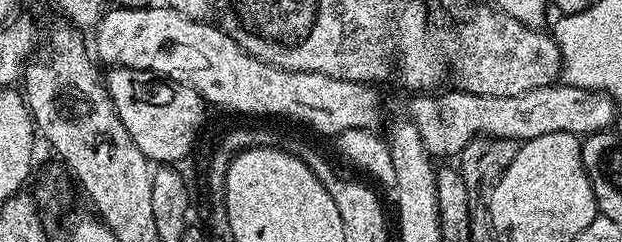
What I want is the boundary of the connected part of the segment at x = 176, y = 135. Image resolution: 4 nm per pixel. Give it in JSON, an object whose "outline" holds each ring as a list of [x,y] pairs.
{"outline":[[[111,67],[106,70],[105,84],[121,123],[125,123],[125,131],[129,131],[133,143],[141,147],[148,162],[179,163],[175,161],[190,155],[195,136],[203,125],[203,96],[188,85],[166,79],[147,81],[147,77],[142,69]]]}

